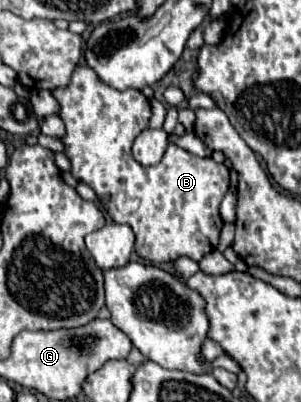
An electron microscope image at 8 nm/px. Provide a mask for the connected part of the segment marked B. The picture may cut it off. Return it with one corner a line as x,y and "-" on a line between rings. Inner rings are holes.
81,63
71,77
69,87
55,89
55,99
61,105
61,119
65,121
67,135
63,137
65,155
71,161
71,173
79,181
87,183
99,197
101,205
109,211
115,223
125,223
133,229
137,237
135,251
139,257
149,259
153,263
173,261
181,255
201,261
203,255
211,253
219,242
219,231
223,227
219,215
219,203
229,191
229,169
223,163
215,163
211,157
197,157
189,151
179,147
167,147
161,161
151,167
143,167
141,163
133,161
131,145
133,139
147,129
149,123
149,101
137,89
117,91
105,85
97,73
-
109,125
115,125
115,131
109,131

